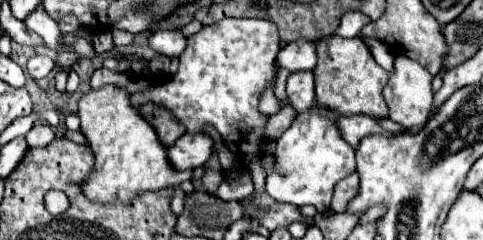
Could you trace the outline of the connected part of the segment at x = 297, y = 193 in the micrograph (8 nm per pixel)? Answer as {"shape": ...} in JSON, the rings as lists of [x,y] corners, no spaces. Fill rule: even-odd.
{"shape":[[[312,107],[308,113],[298,115],[290,129],[284,131],[276,141],[276,145],[274,169],[266,179],[266,193],[276,203],[310,203],[320,213],[324,213],[330,207],[336,183],[356,171],[354,149],[344,139],[340,139],[334,119],[320,115],[320,107]]]}

